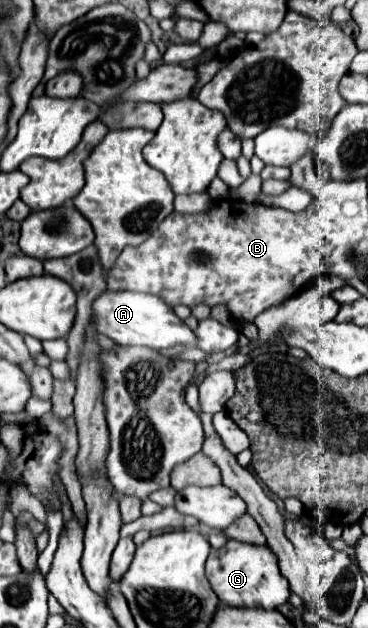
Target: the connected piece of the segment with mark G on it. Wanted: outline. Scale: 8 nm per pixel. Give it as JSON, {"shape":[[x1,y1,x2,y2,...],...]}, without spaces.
{"shape":[[229,539,221,549,211,551,205,569,213,591,217,593,221,603,229,607,277,609,279,605,287,603,291,595,289,581,283,577,279,561,267,545,249,545]]}

